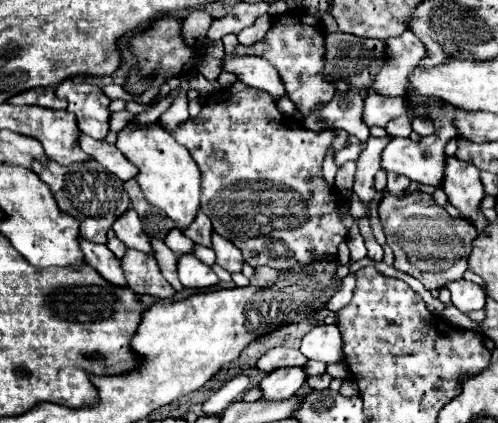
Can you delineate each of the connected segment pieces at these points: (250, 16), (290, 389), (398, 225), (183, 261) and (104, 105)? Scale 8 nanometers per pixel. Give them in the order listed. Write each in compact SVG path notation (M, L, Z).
M238 2L224 18L214 20L210 30L208 30L208 40L218 42L224 34L238 34L242 28L254 24L254 18L266 14L268 4L266 2L256 2L256 4L248 4L248 2Z
M286 366L286 368L279 368L270 372L260 382L260 388L264 390L262 398L266 398L266 400L288 400L288 398L296 396L308 378L304 368L306 366Z
M386 192L378 212L386 234L386 244L394 252L394 266L398 270L418 278L428 290L442 288L446 282L462 278L472 252L472 240L478 236L476 228L472 228L468 220L452 218L432 200L432 196L422 192L404 194L402 198Z
M184 254L178 260L178 278L184 288L214 288L218 286L218 276L210 266L202 264L196 256Z
M64 80L56 88L56 96L68 100L68 112L76 114L78 128L82 134L88 134L96 140L106 138L110 132L110 98L94 84L75 83Z

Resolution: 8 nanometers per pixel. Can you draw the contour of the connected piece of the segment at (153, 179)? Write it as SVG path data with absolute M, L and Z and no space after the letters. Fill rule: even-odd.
M128 124L116 142L118 150L140 170L136 182L144 198L168 218L174 220L178 230L184 230L196 218L200 210L200 170L192 160L188 148L178 144L164 128L156 124L134 126Z

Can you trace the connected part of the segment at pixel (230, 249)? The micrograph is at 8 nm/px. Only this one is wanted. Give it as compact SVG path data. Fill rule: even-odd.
M214 234L212 236L212 248L216 252L216 264L220 264L224 270L228 270L230 274L234 272L242 272L242 264L244 258L240 256L240 250L226 238Z

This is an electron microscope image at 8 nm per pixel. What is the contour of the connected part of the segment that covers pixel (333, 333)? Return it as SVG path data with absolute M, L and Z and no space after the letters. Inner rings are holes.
M322 324L310 330L302 338L300 352L308 360L320 360L324 364L344 364L344 352L342 352L342 338L336 328L336 324Z

